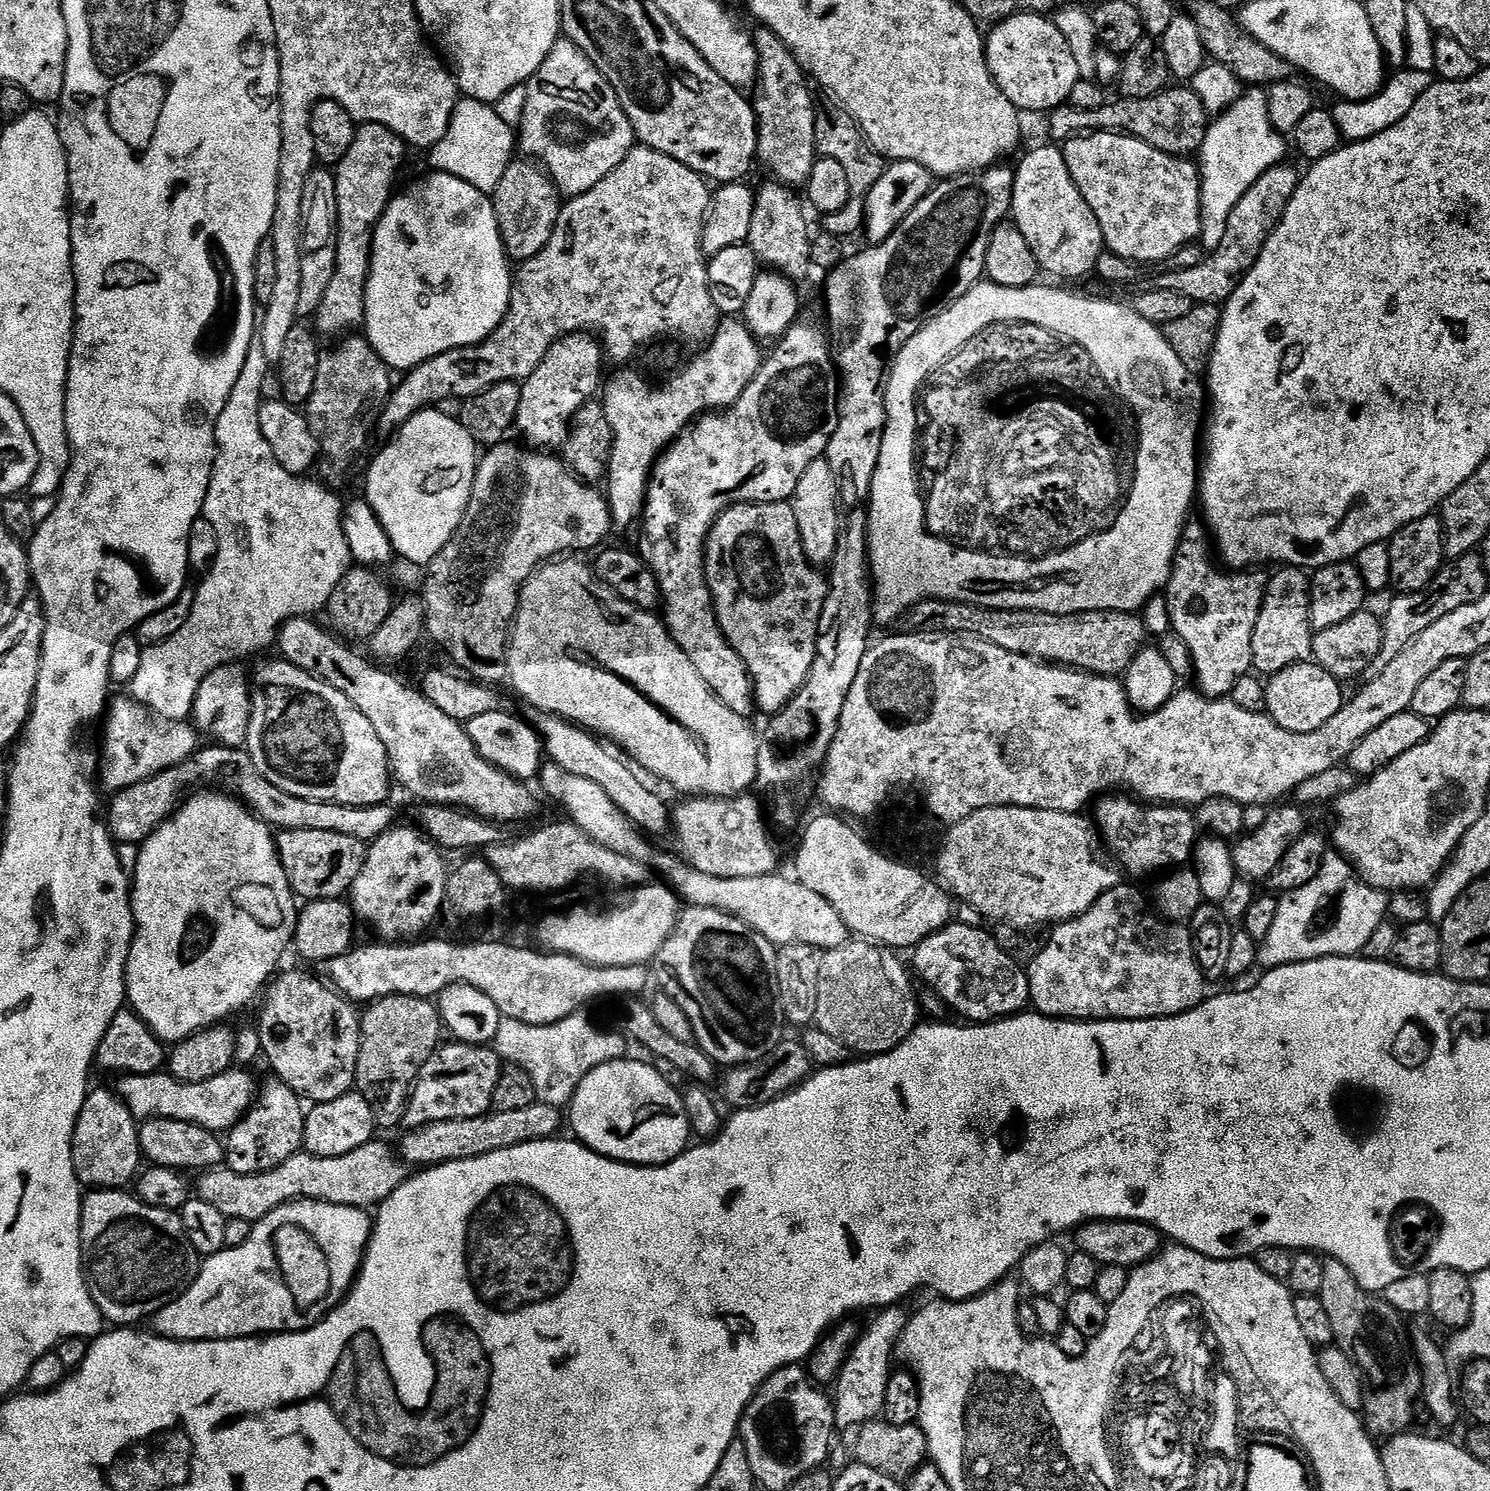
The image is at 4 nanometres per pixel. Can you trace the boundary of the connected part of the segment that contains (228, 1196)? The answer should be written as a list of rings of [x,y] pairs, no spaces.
[[[373,1142],[366,1146],[358,1146],[358,1150],[350,1150],[350,1154],[342,1154],[342,1158],[318,1158],[301,1150],[286,1158],[282,1166],[274,1166],[274,1170],[266,1170],[258,1174],[238,1174],[230,1167],[221,1166],[205,1171],[199,1178],[201,1180],[197,1184],[195,1181],[194,1184],[194,1192],[199,1199],[210,1202],[210,1206],[222,1210],[222,1214],[229,1220],[242,1218],[255,1222],[294,1200],[321,1200],[365,1210],[371,1209],[371,1204],[379,1206],[386,1198],[390,1198],[390,1194],[394,1194],[394,1190],[398,1190],[398,1186],[404,1184],[406,1165],[394,1151],[393,1145],[391,1148],[388,1144]]]

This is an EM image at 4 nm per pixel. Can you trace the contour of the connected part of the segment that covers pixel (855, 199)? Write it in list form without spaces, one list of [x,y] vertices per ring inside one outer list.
[[[835,102],[821,103],[816,109],[816,121],[814,122],[814,138],[816,139],[816,151],[820,156],[834,158],[846,170],[848,181],[850,181],[850,198],[842,210],[834,214],[824,216],[822,222],[823,231],[829,232],[832,236],[847,238],[856,231],[864,228],[864,211],[870,190],[878,178],[882,178],[886,167],[885,157],[872,149],[864,133],[857,126],[855,120]]]

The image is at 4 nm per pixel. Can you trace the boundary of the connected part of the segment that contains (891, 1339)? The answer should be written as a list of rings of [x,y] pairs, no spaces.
[[[892,1305],[882,1311],[879,1311],[877,1316],[870,1324],[866,1333],[864,1331],[857,1337],[856,1343],[848,1353],[847,1359],[844,1360],[844,1366],[834,1384],[832,1392],[833,1408],[835,1410],[835,1424],[837,1429],[859,1428],[866,1421],[877,1419],[884,1411],[886,1389],[889,1386],[889,1378],[894,1371],[892,1358],[896,1356],[900,1340],[904,1336],[905,1328],[909,1324],[912,1314],[907,1311],[905,1305]]]

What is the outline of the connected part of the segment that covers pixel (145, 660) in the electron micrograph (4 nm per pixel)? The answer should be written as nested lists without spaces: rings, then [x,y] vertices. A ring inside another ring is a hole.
[[[259,334],[253,335],[252,341],[250,342],[250,354],[246,354],[246,362],[242,365],[242,374],[238,374],[238,382],[234,382],[234,390],[230,390],[230,398],[226,398],[226,406],[222,406],[222,414],[218,414],[218,422],[216,423],[216,447],[218,449],[216,453],[216,461],[214,462],[214,466],[212,467],[212,477],[210,478],[210,486],[208,487],[208,493],[206,494],[206,502],[204,503],[204,511],[202,513],[203,519],[206,521],[208,519],[208,524],[212,527],[212,532],[216,535],[216,561],[212,564],[212,569],[208,572],[208,577],[205,578],[204,581],[200,584],[200,589],[196,592],[196,597],[192,600],[192,609],[188,612],[188,621],[185,622],[184,625],[181,626],[180,629],[177,630],[173,636],[168,636],[165,638],[161,644],[148,644],[145,647],[144,653],[142,654],[142,662],[138,665],[138,674],[134,674],[134,678],[132,679],[132,683],[130,685],[130,696],[131,699],[137,700],[140,704],[143,704],[145,708],[148,709],[149,712],[152,713],[153,716],[161,719],[161,720],[182,720],[187,721],[192,714],[192,707],[194,706],[194,698],[198,694],[198,686],[202,686],[202,680],[206,678],[206,674],[210,674],[214,671],[214,669],[220,667],[222,664],[227,664],[229,662],[235,661],[237,658],[244,658],[240,656],[248,656],[251,652],[260,652],[263,648],[268,648],[277,643],[280,627],[283,626],[285,622],[288,620],[295,620],[297,618],[308,618],[313,614],[312,612],[320,612],[323,613],[325,609],[328,607],[328,599],[334,594],[334,590],[338,586],[338,582],[342,582],[342,578],[348,572],[349,568],[353,567],[354,559],[351,554],[350,546],[347,544],[346,534],[344,533],[344,511],[345,511],[345,501],[340,501],[338,497],[335,496],[337,494],[331,487],[325,486],[319,479],[309,478],[307,475],[295,476],[294,474],[290,474],[290,470],[286,470],[286,466],[282,466],[282,462],[278,462],[278,458],[274,458],[274,450],[270,450],[270,442],[267,438],[262,434],[262,430],[260,429],[260,423],[258,422],[258,414],[260,413],[260,405],[262,401],[265,399],[266,393],[264,393],[264,383],[268,380],[268,371],[270,371],[270,365],[268,363],[268,359],[266,358],[266,353],[262,350],[262,338]]]

